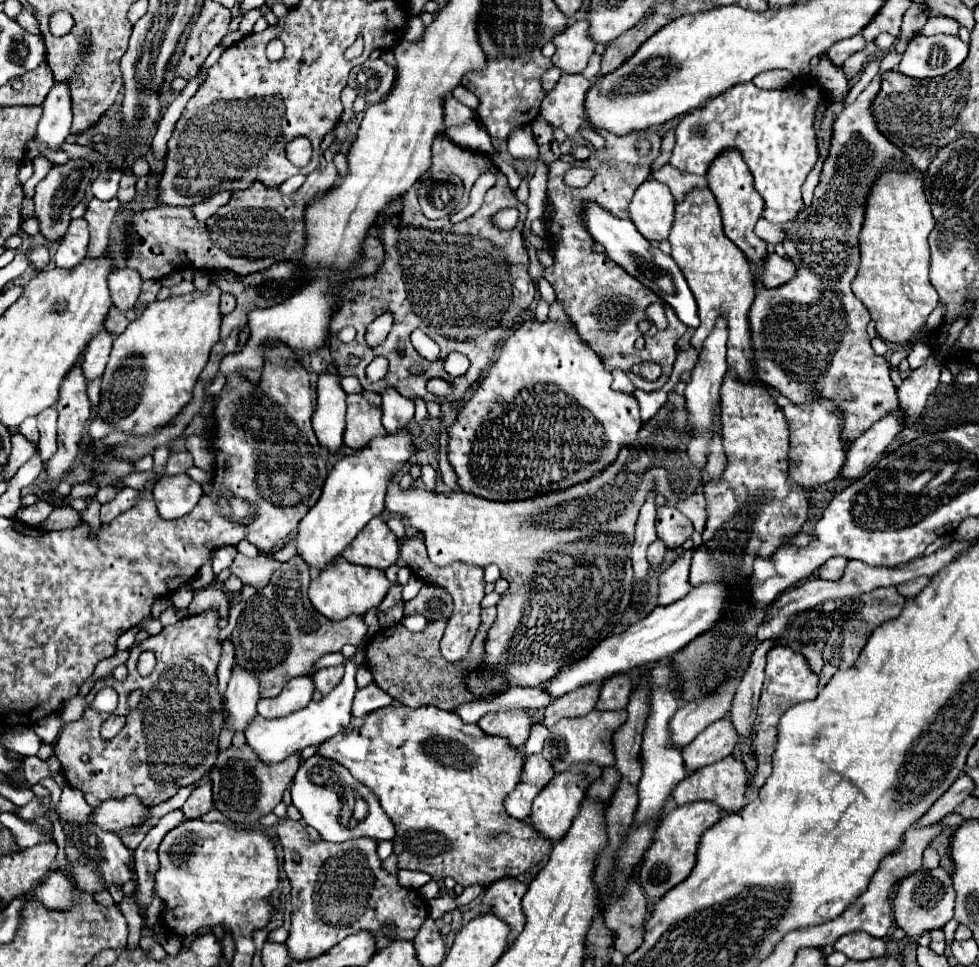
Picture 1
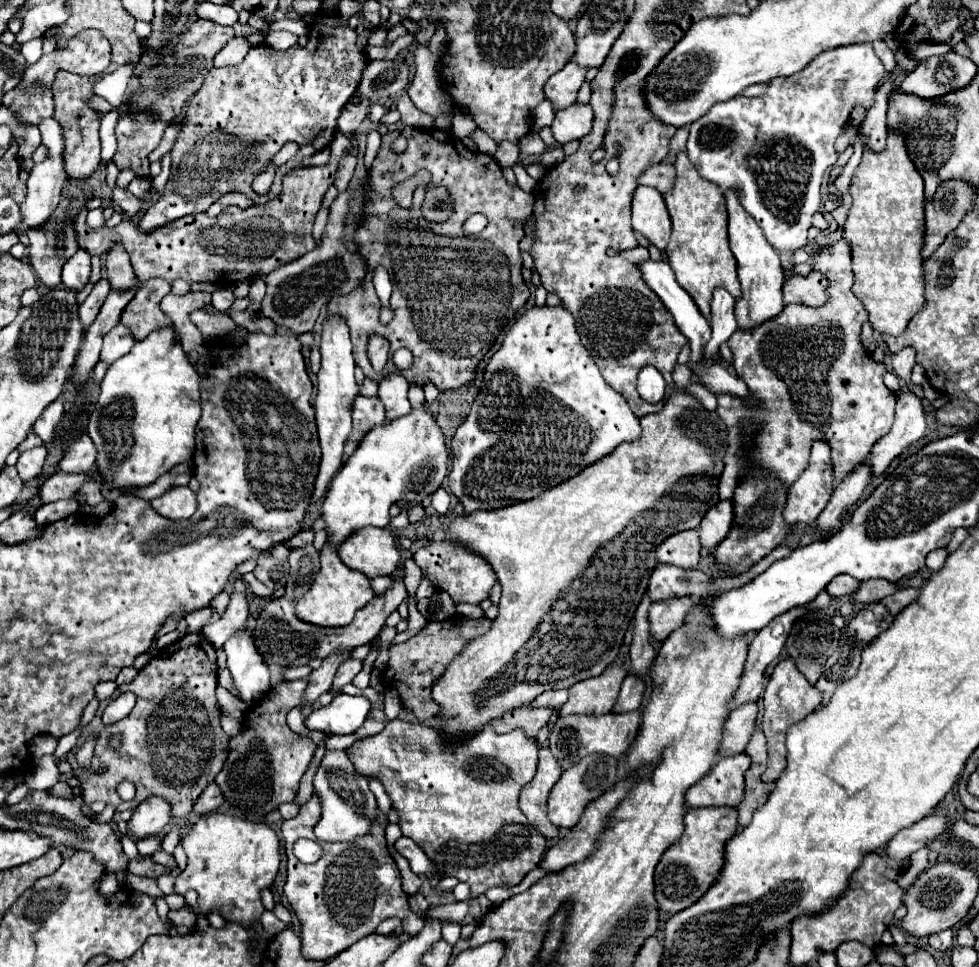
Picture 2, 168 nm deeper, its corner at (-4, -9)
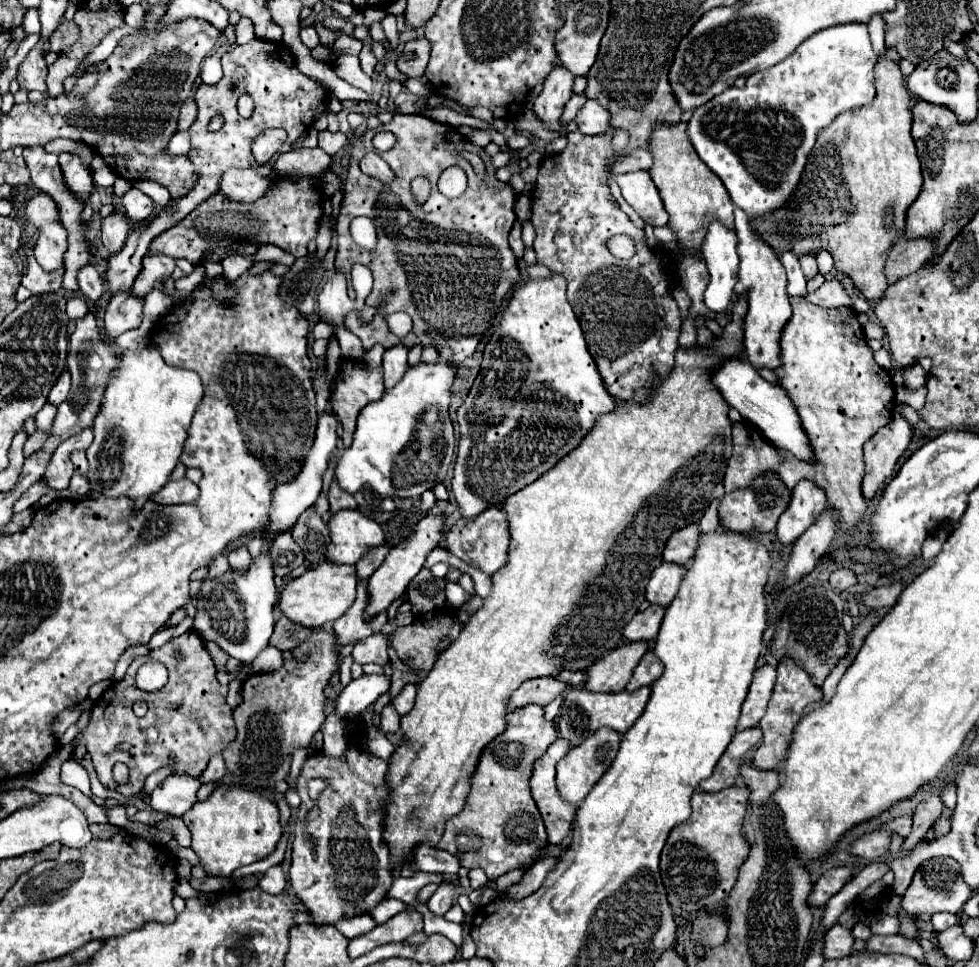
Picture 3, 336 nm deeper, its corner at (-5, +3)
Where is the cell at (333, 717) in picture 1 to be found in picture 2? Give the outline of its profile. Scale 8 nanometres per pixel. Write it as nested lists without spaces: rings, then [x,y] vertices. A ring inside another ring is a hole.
[[[340,692],[330,704],[312,710],[304,720],[304,726],[324,734],[354,734],[364,724],[368,710],[370,702],[366,698]]]

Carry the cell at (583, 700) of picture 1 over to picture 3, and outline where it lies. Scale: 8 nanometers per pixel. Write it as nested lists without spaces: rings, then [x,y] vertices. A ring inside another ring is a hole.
[[[629,642],[611,650],[607,656],[597,660],[591,668],[585,670],[587,682],[585,688],[593,692],[619,692],[629,684],[635,666],[641,656],[649,650],[647,642]]]

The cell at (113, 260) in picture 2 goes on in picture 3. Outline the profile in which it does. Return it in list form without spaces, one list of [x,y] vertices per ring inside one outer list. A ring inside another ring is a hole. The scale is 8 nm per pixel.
[[[117,208],[113,210],[113,214],[109,214],[107,218],[103,218],[103,224],[101,224],[101,240],[103,240],[103,246],[109,250],[109,252],[119,252],[129,236],[129,220],[123,212],[119,212]]]

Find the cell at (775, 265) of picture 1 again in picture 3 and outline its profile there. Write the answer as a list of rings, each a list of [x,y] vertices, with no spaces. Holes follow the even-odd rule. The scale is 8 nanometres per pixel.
[[[837,278],[825,280],[825,284],[817,292],[807,294],[805,300],[813,302],[817,306],[823,306],[823,308],[841,308],[841,306],[843,308],[853,308],[853,300],[843,290],[843,286],[841,286],[841,282]]]

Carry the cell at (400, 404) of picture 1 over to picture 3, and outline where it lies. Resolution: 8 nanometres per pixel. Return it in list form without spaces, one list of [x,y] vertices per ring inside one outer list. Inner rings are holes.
[[[397,344],[389,348],[383,356],[383,372],[385,372],[385,388],[393,388],[397,380],[403,378],[405,370],[409,368],[407,364],[407,348],[403,344]]]

